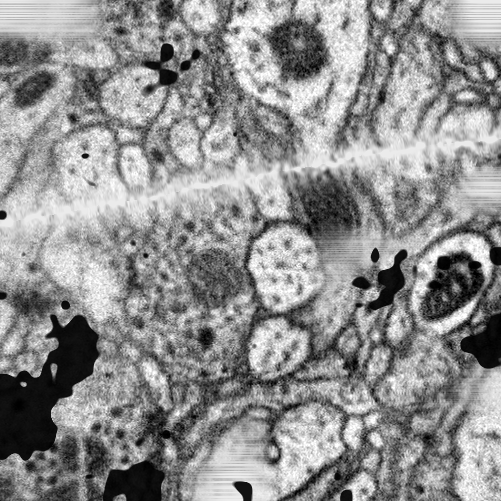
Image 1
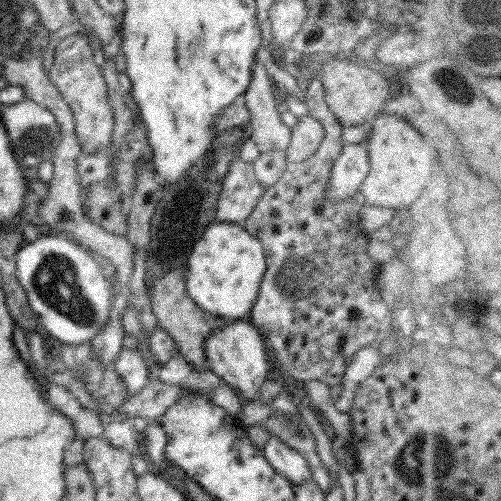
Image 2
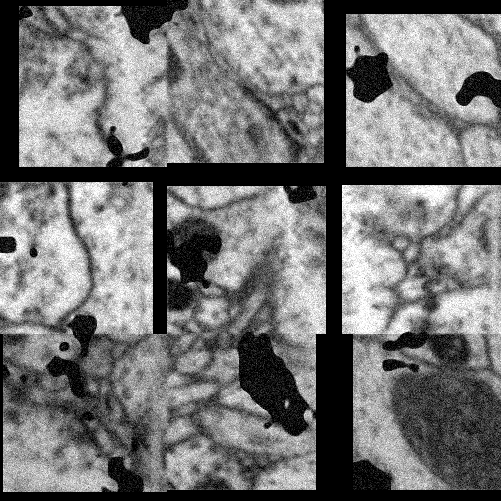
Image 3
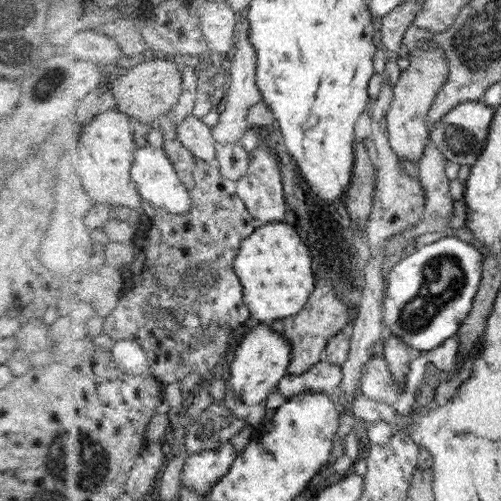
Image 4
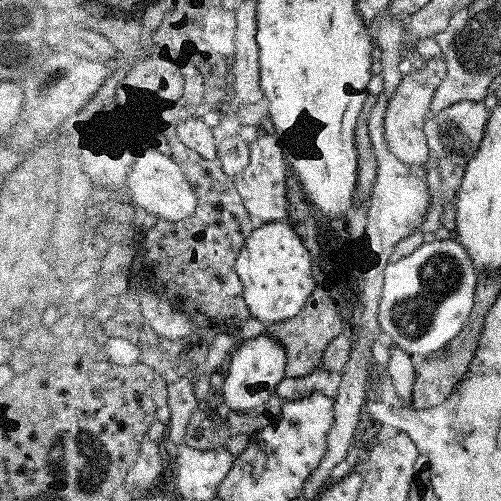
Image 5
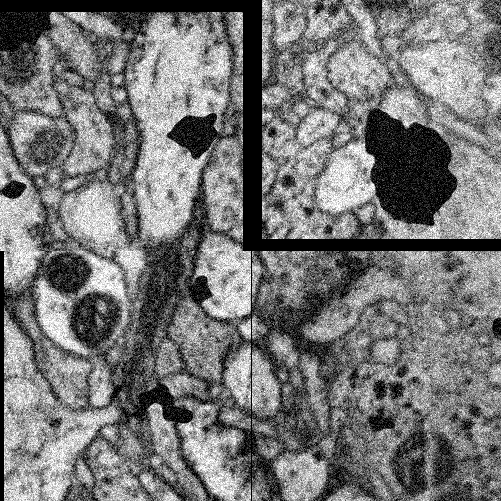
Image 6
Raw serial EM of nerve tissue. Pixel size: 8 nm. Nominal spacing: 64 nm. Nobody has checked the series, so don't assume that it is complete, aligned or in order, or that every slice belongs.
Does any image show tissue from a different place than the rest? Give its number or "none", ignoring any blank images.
3

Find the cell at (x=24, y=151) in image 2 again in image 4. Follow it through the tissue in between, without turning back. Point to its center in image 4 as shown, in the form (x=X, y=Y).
(x=462, y=137)

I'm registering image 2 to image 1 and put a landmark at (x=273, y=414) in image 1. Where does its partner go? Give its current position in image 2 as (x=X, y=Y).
(x=237, y=416)

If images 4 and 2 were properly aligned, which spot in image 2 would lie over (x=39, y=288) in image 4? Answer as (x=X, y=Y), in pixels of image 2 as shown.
(x=461, y=288)

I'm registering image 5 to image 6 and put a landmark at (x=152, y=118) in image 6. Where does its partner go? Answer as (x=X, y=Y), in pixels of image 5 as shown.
(x=340, y=107)

